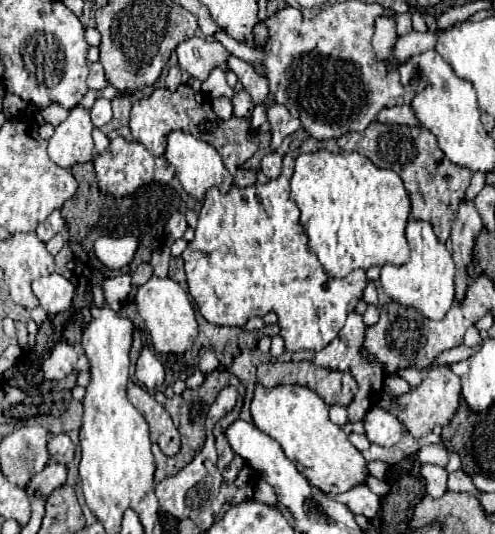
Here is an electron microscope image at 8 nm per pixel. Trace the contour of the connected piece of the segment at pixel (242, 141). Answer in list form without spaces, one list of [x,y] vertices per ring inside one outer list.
[[[181,85],[181,93],[179,91],[171,93],[169,89],[157,89],[157,91],[153,91],[153,95],[149,99],[135,101],[133,109],[131,109],[129,127],[131,127],[135,141],[145,145],[147,151],[155,157],[165,153],[167,135],[171,131],[179,129],[179,131],[191,133],[193,137],[213,145],[217,149],[217,153],[221,155],[229,173],[237,179],[237,177],[249,175],[249,171],[241,169],[241,165],[257,151],[257,143],[259,143],[257,135],[249,135],[249,123],[251,123],[249,119],[237,119],[235,115],[229,121],[221,121],[213,113],[211,103],[205,103],[189,85]]]

